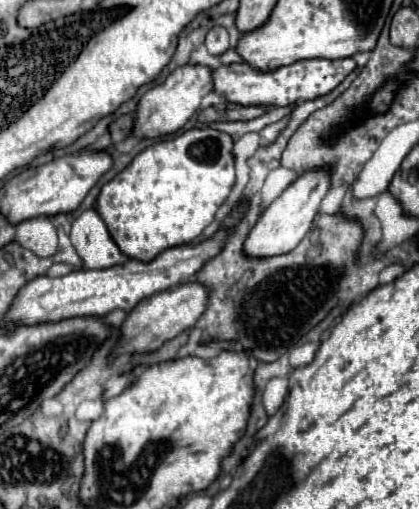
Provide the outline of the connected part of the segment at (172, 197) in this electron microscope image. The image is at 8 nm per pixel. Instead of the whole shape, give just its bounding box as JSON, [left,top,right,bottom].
[96,128,234,262]

